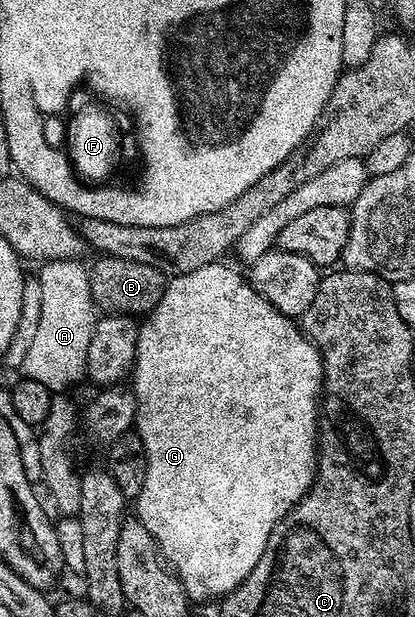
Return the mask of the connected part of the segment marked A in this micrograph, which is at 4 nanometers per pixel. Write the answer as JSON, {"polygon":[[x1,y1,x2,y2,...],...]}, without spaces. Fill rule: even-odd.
{"polygon":[[49,259,43,264,44,267,38,272,41,285,41,309,40,322,28,355,20,368,21,374,30,380,38,381,39,384,52,393,62,393,69,390,68,387,85,378,87,371,86,352,90,345,92,330,98,318,98,308,90,293,90,281,88,280,89,268,83,267,83,262,75,259]]}

